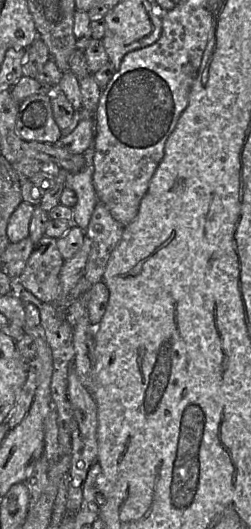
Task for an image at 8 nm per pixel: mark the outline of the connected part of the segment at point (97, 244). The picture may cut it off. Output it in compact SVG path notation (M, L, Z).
M99 203L91 216L86 236L91 241L91 251L84 273L92 285L103 281L109 258L121 240L124 227L116 221L110 211Z

